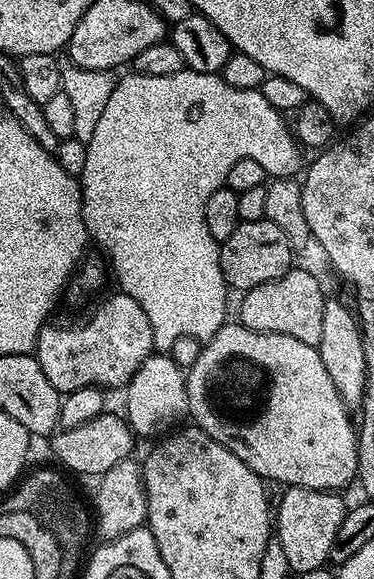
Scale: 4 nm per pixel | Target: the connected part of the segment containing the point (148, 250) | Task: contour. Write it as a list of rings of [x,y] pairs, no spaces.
[[[184,68],[176,75],[140,75],[133,71],[127,72],[127,77],[119,76],[115,83],[115,90],[109,96],[108,103],[105,104],[104,115],[100,118],[100,123],[96,125],[96,131],[92,134],[90,142],[86,143],[87,159],[80,176],[82,186],[82,214],[86,224],[87,234],[102,245],[104,252],[110,256],[110,265],[114,268],[114,273],[118,276],[117,288],[126,293],[140,307],[144,307],[144,315],[148,315],[148,323],[152,323],[154,334],[152,343],[155,350],[170,351],[177,341],[182,341],[185,337],[191,337],[197,343],[205,343],[220,331],[222,325],[227,324],[226,317],[226,293],[228,286],[224,275],[220,271],[220,242],[212,239],[208,235],[208,223],[204,223],[204,207],[208,203],[208,195],[212,191],[223,188],[228,179],[228,171],[232,171],[232,166],[239,159],[256,159],[260,167],[274,179],[279,177],[293,178],[294,172],[301,170],[304,160],[298,154],[300,150],[299,142],[293,132],[282,122],[283,114],[278,112],[276,107],[265,98],[261,88],[241,89],[238,85],[229,85],[225,81],[225,76],[216,73],[197,73],[191,69]]]

